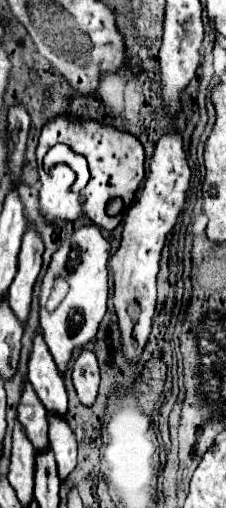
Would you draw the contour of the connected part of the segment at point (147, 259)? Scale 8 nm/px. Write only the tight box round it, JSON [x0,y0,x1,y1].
[109,131,191,361]

